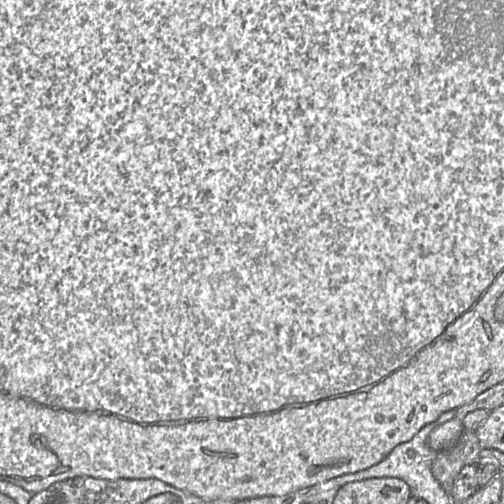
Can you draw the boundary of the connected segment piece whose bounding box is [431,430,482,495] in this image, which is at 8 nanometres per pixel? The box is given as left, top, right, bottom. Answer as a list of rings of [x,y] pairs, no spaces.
[[[464,430],[453,446],[437,454],[431,472],[448,495],[451,495],[454,480],[461,469],[466,465],[477,465],[481,450],[475,431]]]

